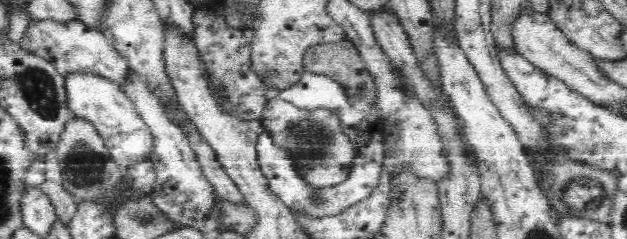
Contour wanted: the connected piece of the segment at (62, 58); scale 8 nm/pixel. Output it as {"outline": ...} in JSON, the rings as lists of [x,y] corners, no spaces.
{"outline":[[[78,18],[70,21],[32,19],[17,44],[18,47],[49,60],[57,72],[64,76],[75,71],[90,71],[122,86],[123,77],[129,68],[126,59],[112,46],[107,34]]]}

